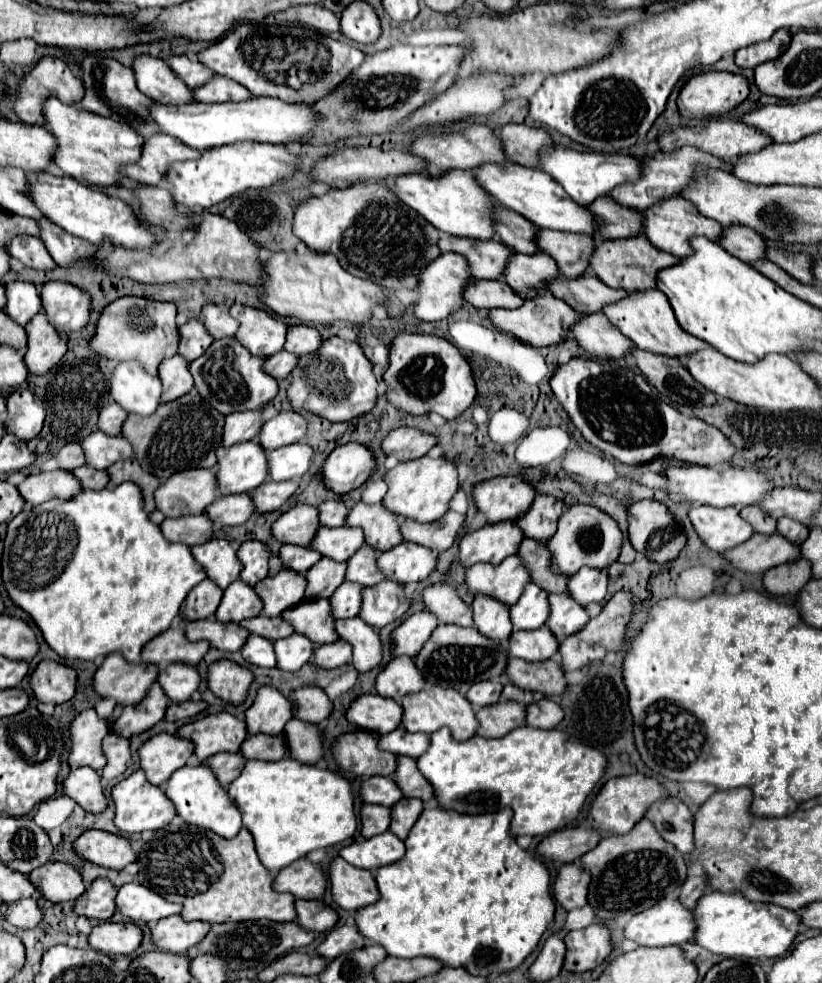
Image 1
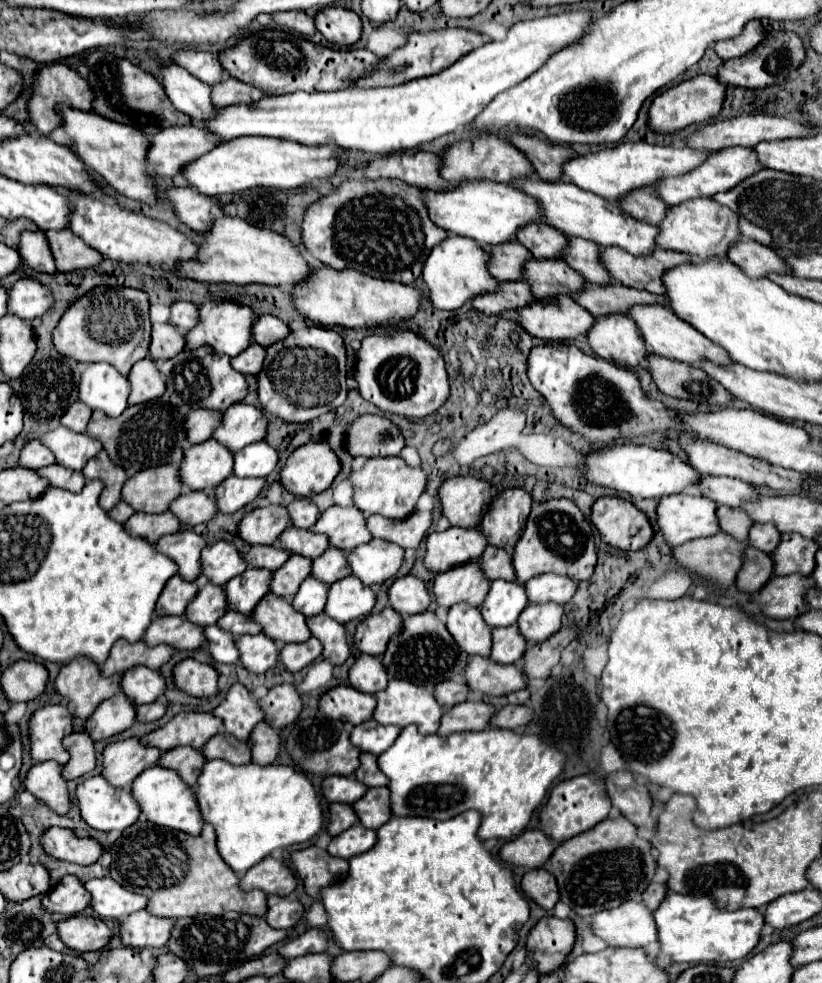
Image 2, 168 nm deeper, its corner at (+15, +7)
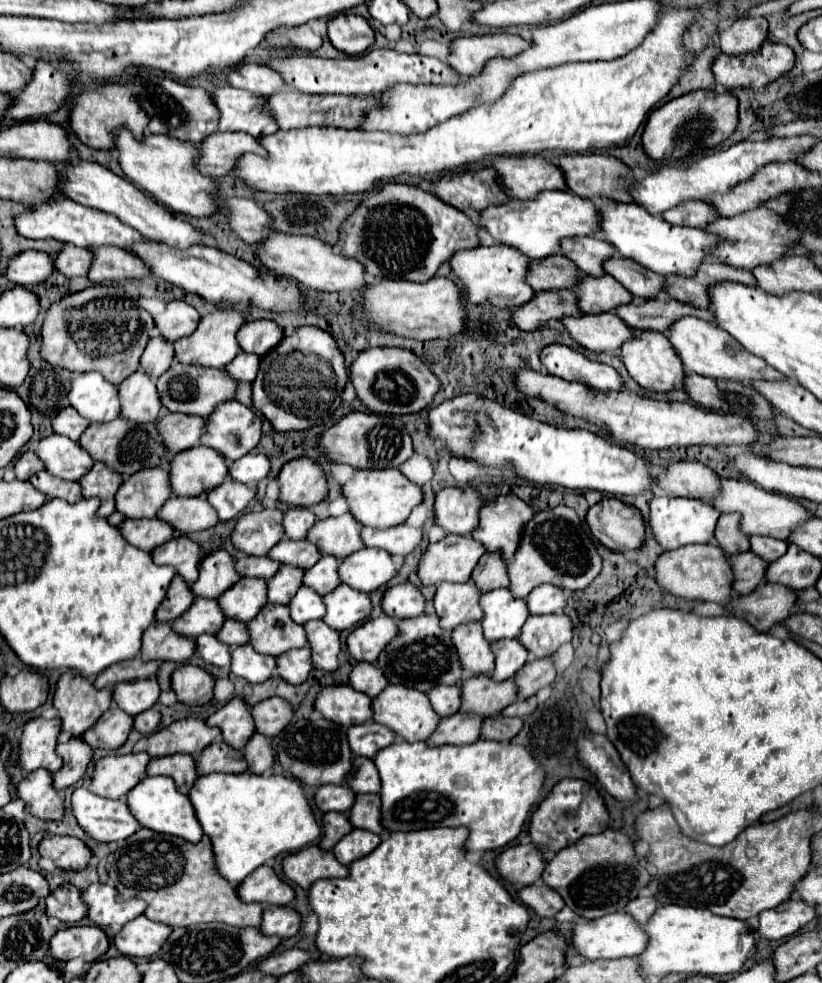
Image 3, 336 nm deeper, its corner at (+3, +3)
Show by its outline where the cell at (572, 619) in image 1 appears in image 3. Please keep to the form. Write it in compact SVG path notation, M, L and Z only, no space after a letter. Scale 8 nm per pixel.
M566 614L528 616L518 642L530 652L532 658L552 656L558 646L572 640L572 622Z

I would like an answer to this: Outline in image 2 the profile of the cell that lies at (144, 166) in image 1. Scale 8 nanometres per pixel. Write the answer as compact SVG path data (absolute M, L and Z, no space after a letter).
M170 126L160 130L146 152L148 170L154 176L174 176L188 162L212 150L220 140L194 126Z

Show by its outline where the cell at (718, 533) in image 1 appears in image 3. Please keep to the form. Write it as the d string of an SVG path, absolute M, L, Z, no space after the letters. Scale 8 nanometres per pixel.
M656 496L650 502L650 516L648 526L652 530L654 540L664 550L674 550L686 544L704 544L714 538L714 528L720 512L712 504L704 504L702 500L694 498L668 498L668 496Z

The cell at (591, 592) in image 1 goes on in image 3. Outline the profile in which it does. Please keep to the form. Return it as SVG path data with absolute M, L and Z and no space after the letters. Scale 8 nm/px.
M542 584L536 586L536 590L532 590L524 600L530 614L560 614L566 606L568 594L554 584Z

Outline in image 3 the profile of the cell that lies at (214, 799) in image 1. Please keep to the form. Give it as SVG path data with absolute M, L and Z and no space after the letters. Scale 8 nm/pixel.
M152 776L152 778L144 778L140 780L130 792L128 792L128 808L132 812L132 816L136 816L138 824L144 826L144 828L150 828L154 832L160 832L160 834L172 834L172 836L180 836L192 844L200 842L202 838L202 830L200 830L200 824L196 820L196 814L194 814L194 808L192 804L188 802L188 796L180 794L176 790L176 784L166 778L166 776Z

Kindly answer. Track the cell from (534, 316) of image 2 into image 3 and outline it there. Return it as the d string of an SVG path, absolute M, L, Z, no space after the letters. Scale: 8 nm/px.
M614 312L584 314L580 318L564 318L562 324L570 336L590 352L618 352L620 346L636 336L636 332L624 324Z

